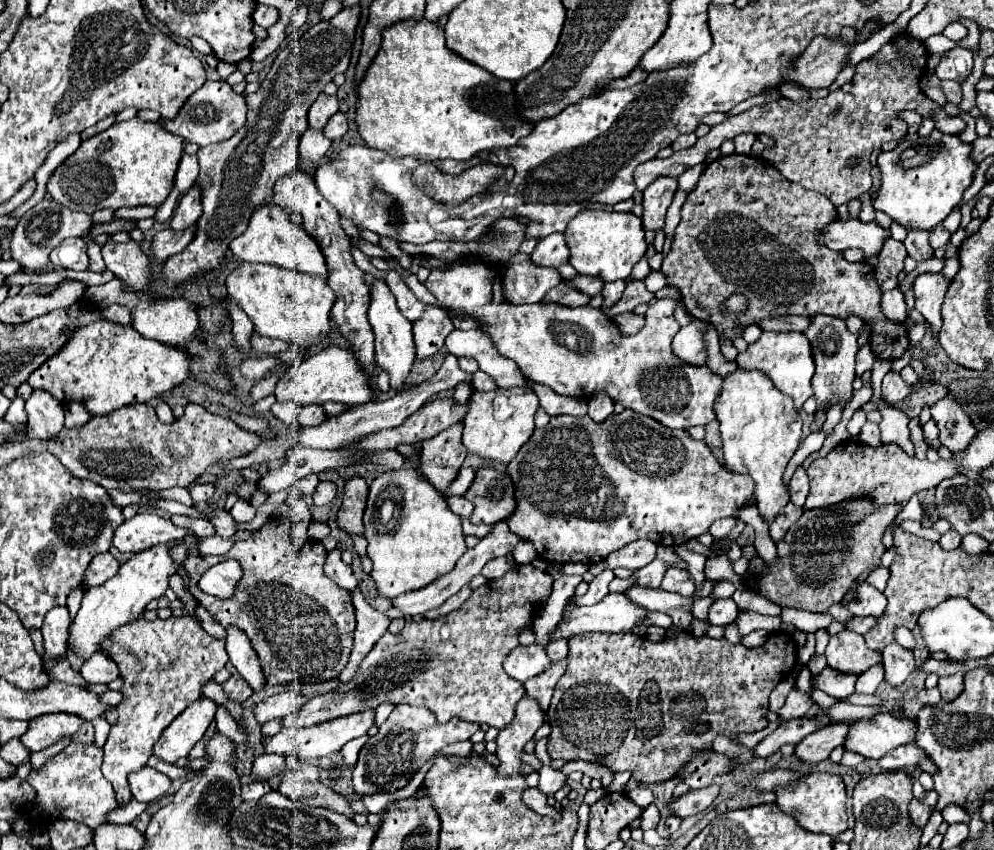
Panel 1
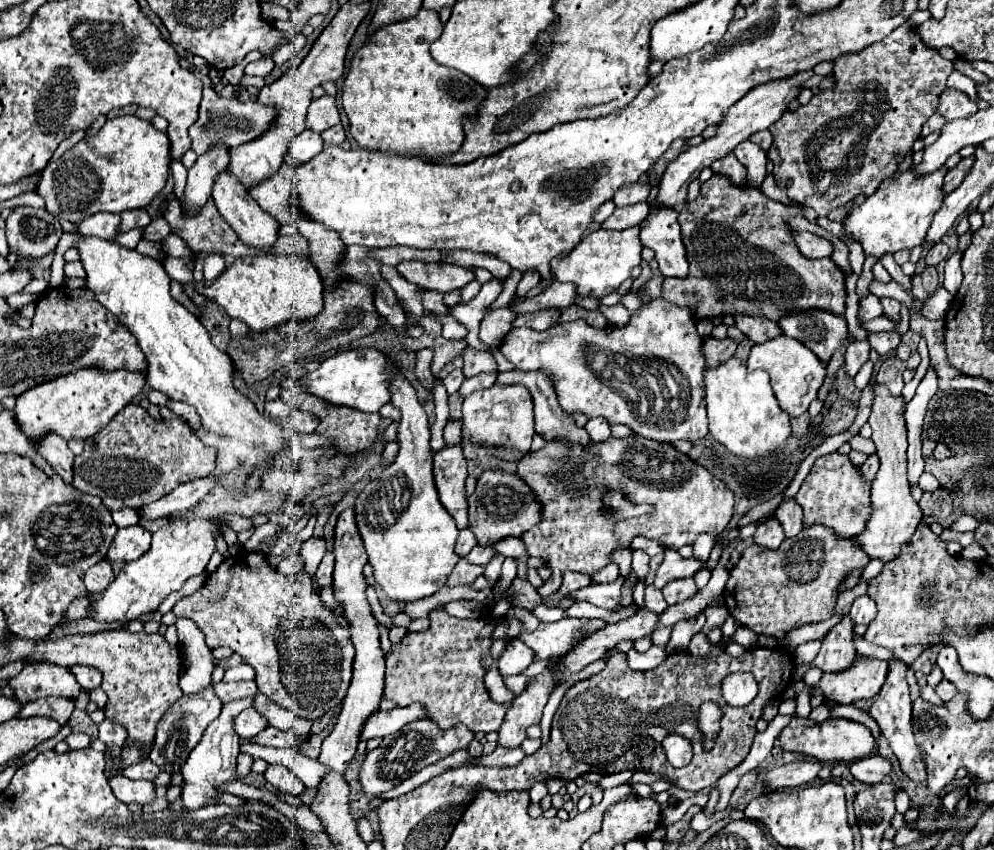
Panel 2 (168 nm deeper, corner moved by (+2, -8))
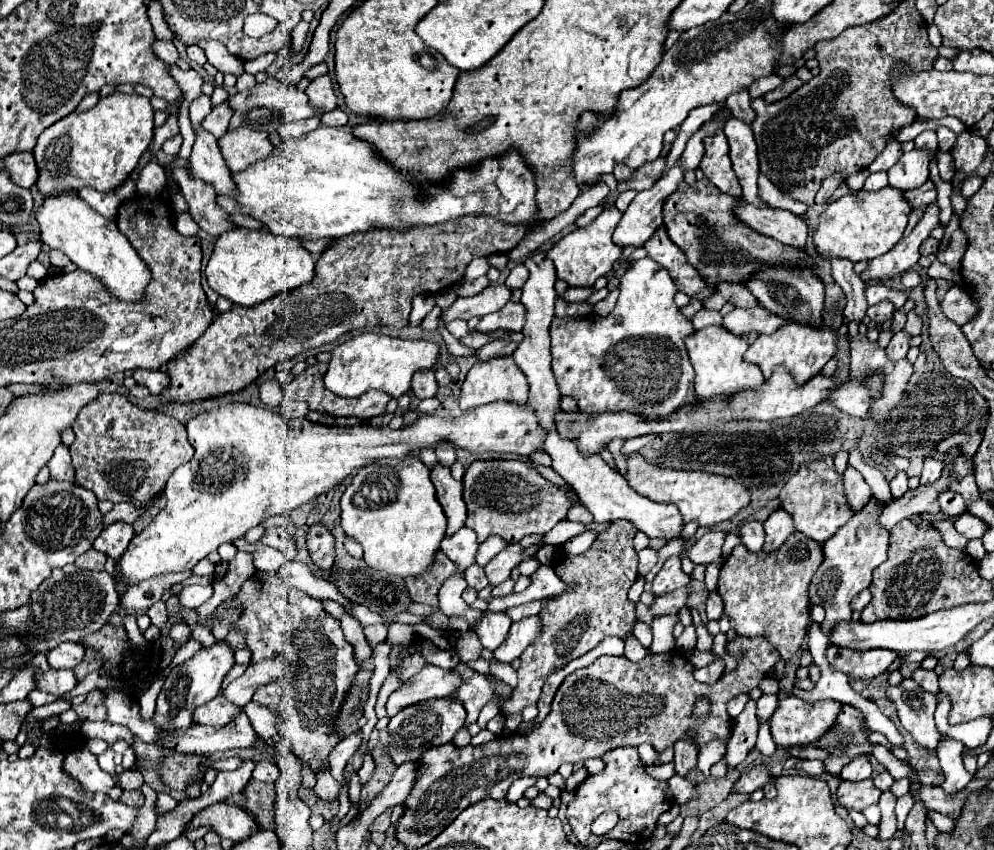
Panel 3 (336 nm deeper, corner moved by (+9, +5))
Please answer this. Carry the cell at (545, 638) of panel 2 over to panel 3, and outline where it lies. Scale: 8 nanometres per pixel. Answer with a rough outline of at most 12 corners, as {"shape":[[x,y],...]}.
{"shape":[[538,616],[513,622],[492,658],[511,664],[536,640]]}

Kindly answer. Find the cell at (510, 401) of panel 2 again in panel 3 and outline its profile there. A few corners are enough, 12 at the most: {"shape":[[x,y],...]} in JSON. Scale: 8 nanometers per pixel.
{"shape":[[512,356],[476,362],[462,384],[462,410],[528,400]]}

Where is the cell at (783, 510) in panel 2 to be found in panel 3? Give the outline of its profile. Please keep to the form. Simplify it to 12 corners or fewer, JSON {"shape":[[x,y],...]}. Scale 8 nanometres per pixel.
{"shape":[[782,508],[764,522],[764,554],[776,550],[796,532]]}

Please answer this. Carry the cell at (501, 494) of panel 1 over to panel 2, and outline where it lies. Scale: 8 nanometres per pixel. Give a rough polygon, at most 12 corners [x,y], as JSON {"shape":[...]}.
{"shape":[[485,471],[469,501],[479,545],[521,537],[539,523],[531,489]]}

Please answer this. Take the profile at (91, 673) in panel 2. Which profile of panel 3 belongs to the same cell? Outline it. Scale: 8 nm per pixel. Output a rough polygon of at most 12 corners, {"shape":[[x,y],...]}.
{"shape":[[62,642],[46,654],[52,668],[76,668],[82,642]]}

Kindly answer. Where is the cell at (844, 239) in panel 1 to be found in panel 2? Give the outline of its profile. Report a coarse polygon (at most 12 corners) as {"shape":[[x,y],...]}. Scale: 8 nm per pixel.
{"shape":[[803,231],[795,235],[799,251],[811,259],[831,257],[833,243]]}

